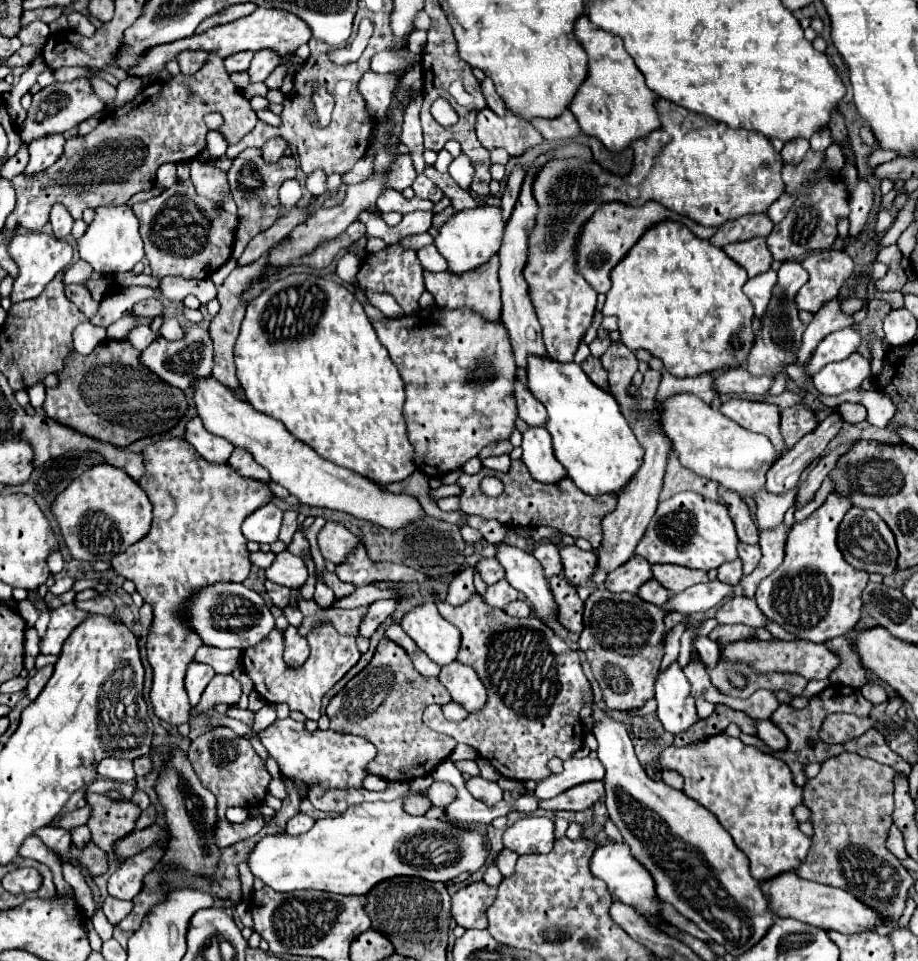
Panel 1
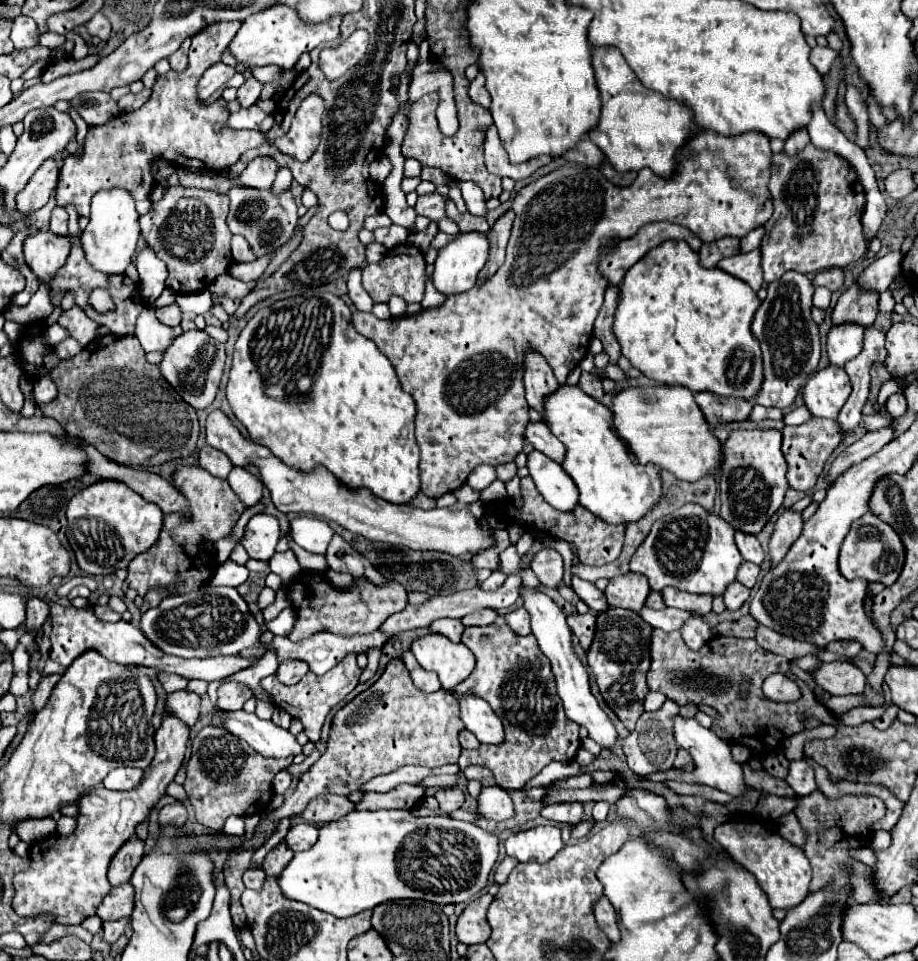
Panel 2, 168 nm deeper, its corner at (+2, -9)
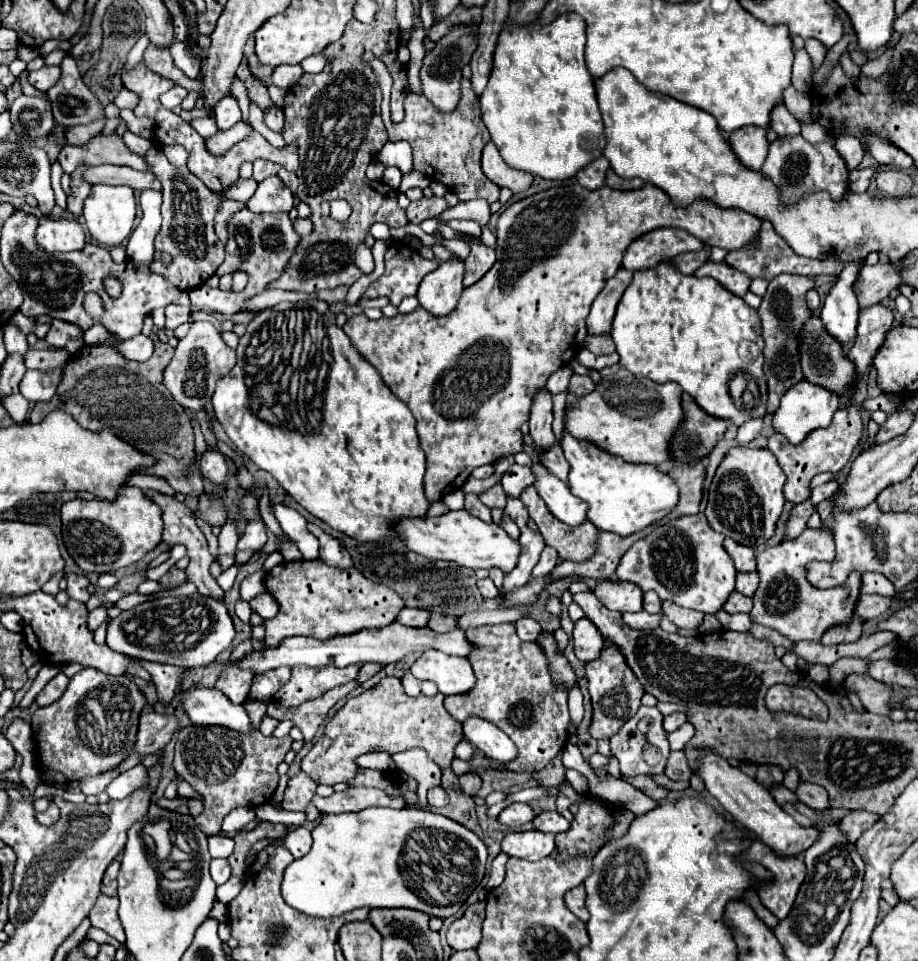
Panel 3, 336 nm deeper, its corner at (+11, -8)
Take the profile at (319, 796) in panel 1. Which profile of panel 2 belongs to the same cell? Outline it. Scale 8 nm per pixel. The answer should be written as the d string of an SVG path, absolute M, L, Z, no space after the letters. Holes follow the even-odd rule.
M321 795L313 799L307 809L301 813L301 817L309 823L329 823L345 817L355 809L355 803L351 803L347 797L341 795Z

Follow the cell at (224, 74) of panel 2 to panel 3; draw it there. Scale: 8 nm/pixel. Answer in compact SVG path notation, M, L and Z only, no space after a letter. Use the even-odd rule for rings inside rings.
M174 86L174 88L168 90L166 94L162 94L160 102L162 102L162 106L166 106L168 110L172 110L172 108L180 106L180 102L186 98L186 94L188 94L186 88L182 88L182 86Z

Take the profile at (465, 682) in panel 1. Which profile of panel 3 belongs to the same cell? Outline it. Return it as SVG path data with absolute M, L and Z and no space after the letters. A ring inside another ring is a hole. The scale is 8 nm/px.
M468 718L462 726L464 736L470 744L474 744L478 750L482 750L488 758L496 762L512 762L518 756L516 744L494 724L488 724L480 718Z

